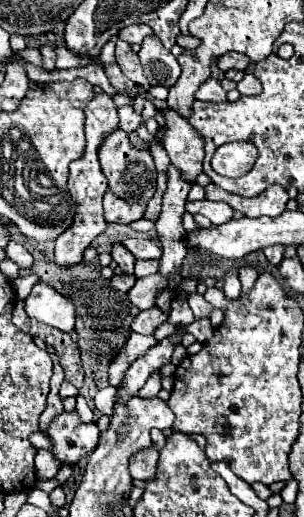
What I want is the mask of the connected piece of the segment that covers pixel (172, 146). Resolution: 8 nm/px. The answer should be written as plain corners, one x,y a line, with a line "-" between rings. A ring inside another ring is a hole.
164,109
160,111
166,119
166,131
162,137
162,145
172,161
174,167
190,179
190,183
196,181
196,177
202,173
202,159
204,159
204,139
198,135
198,131
182,119
176,111

